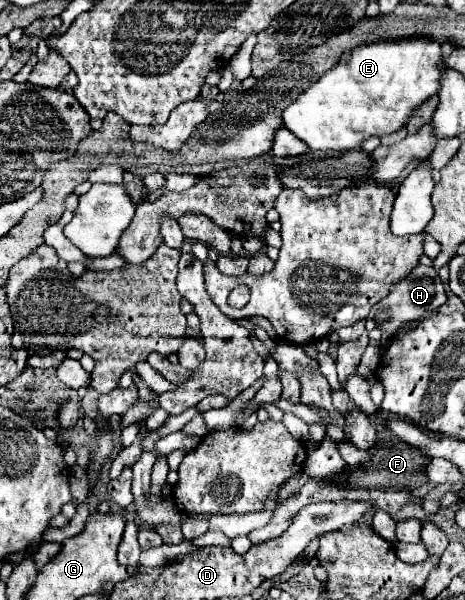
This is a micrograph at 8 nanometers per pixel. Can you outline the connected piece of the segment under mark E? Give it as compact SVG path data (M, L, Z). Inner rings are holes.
M422 37L356 47L286 107L284 125L312 151L332 153L360 149L372 135L396 133L406 127L420 103L438 93L442 77L438 51L438 43Z

